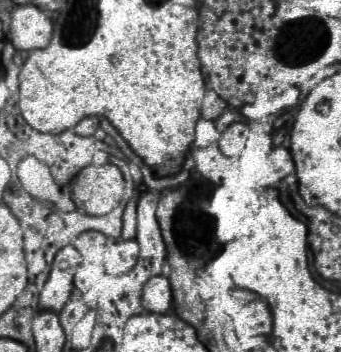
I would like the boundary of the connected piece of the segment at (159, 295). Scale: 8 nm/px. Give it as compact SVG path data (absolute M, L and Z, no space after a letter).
M163 276L151 278L143 288L143 308L149 312L167 312L171 304L169 280Z

